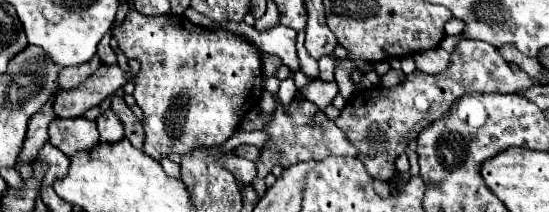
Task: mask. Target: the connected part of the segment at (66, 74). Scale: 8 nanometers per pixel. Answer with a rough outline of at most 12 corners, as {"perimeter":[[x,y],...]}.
{"perimeter":[[96,54],[88,64],[64,68],[60,88],[76,88],[102,66]]}

